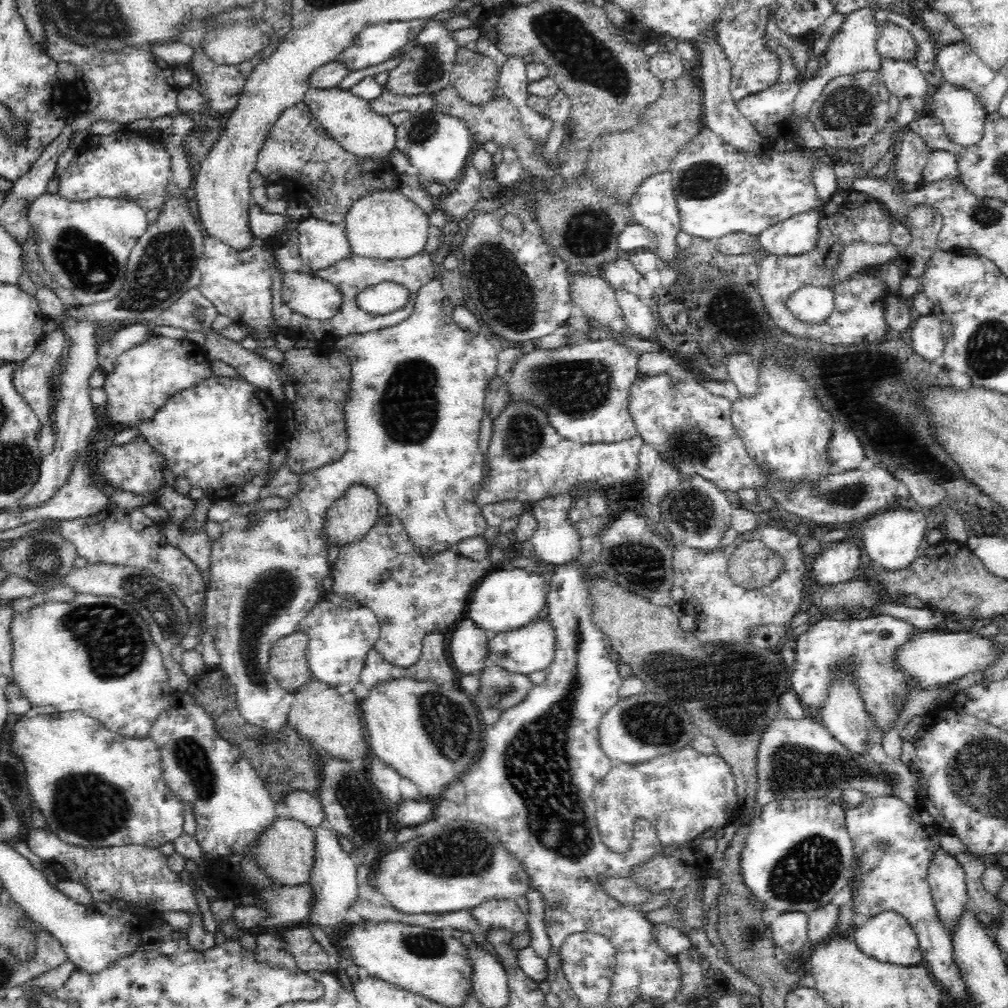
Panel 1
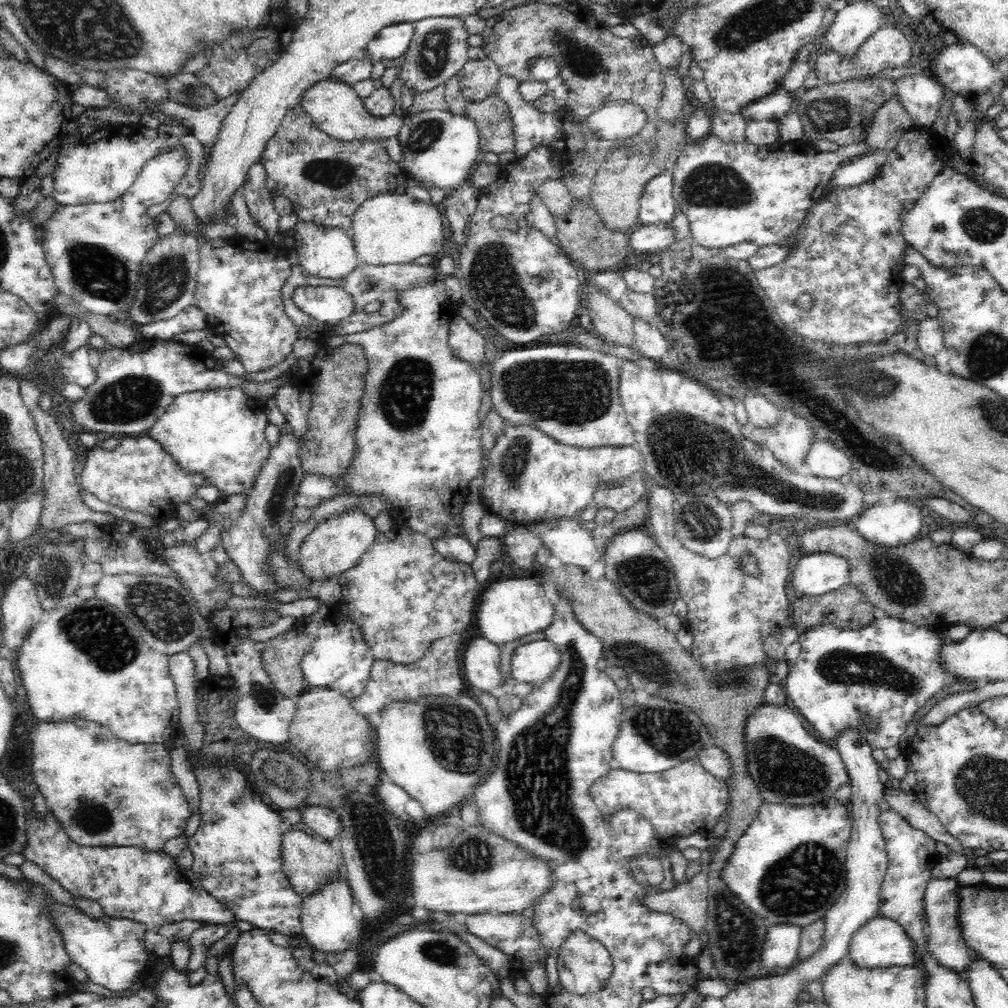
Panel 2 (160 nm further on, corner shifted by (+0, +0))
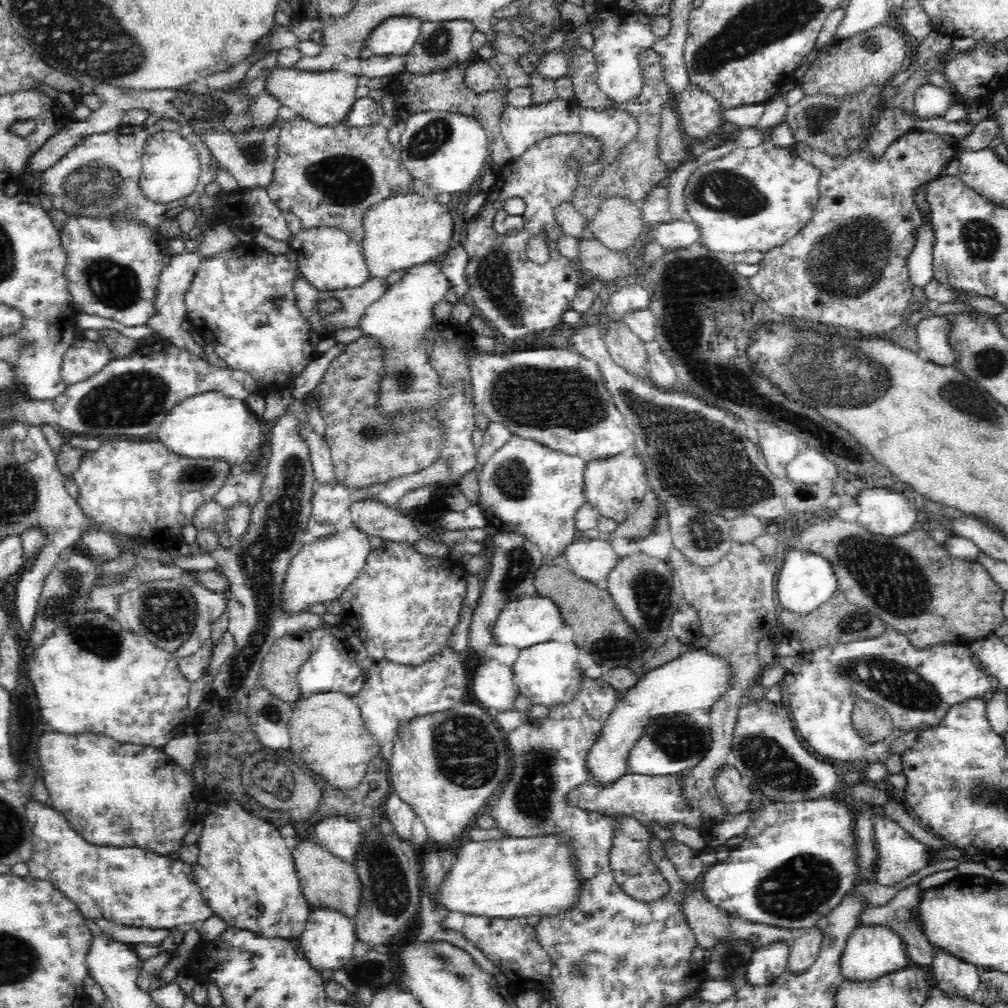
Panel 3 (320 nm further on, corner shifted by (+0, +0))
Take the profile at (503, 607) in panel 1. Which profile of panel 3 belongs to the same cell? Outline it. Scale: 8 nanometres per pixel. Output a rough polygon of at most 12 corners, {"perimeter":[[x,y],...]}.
{"perimeter":[[551,598],[504,604],[492,637],[524,649],[552,641],[564,624]]}

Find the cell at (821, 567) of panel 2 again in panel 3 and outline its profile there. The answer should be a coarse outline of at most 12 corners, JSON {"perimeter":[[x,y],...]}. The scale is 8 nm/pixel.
{"perimeter":[[797,547],[777,574],[780,608],[808,614],[834,596],[828,559]]}

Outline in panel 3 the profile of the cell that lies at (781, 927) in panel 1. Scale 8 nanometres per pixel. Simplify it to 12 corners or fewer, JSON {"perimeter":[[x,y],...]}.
{"perimeter":[[790,945],[756,948],[745,982],[766,986],[787,970]]}

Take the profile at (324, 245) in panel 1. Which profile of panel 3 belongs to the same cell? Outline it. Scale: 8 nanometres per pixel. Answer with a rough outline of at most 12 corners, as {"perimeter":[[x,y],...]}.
{"perimeter":[[302,229],[289,240],[302,277],[331,295],[371,278],[343,230]]}

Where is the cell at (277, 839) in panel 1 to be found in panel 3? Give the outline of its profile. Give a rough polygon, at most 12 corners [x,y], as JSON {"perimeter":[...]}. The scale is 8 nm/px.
{"perimeter":[[314,840],[292,860],[311,908],[354,920],[363,895],[356,866]]}

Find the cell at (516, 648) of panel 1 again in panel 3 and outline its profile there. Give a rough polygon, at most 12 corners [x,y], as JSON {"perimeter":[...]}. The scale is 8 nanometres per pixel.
{"perimeter":[[577,645],[519,649],[511,667],[533,704],[568,702],[580,686]]}

